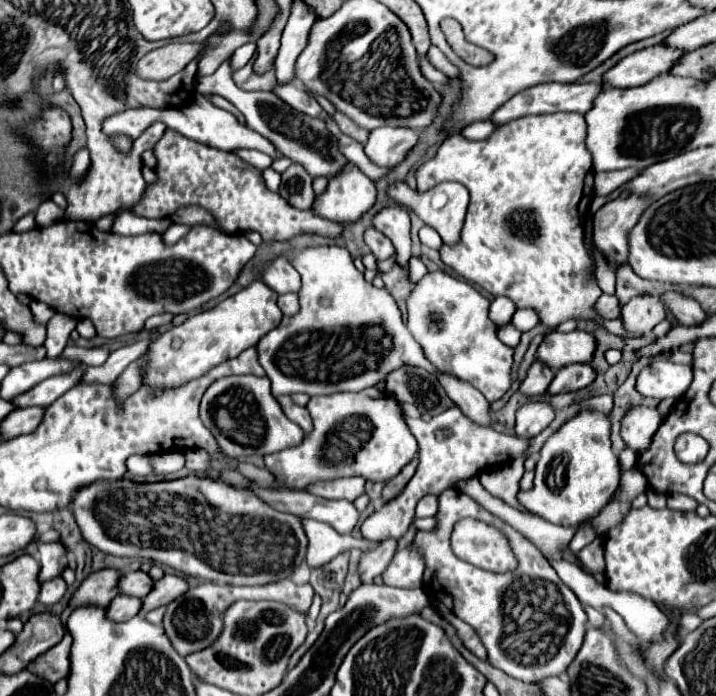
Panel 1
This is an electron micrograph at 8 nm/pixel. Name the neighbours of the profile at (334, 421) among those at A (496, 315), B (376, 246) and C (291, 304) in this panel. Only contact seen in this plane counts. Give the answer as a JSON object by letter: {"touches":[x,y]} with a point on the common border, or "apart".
{"A":"apart","B":"apart","C":"apart"}

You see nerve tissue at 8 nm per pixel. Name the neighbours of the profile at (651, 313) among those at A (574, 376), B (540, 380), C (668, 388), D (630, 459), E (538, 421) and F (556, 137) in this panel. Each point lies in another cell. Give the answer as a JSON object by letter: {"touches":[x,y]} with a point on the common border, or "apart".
{"A":"apart","B":"apart","C":"apart","D":"apart","E":"apart","F":{"touches":[629,329]}}

